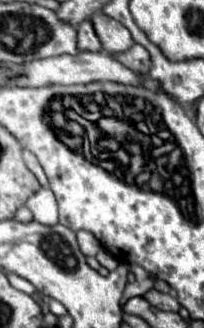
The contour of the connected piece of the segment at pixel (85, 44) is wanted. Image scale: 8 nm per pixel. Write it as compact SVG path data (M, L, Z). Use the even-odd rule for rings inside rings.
M85 20L77 26L77 48L79 50L89 50L89 52L99 52L101 50L101 42L95 36L91 20Z

